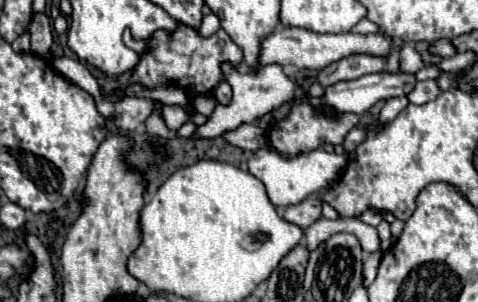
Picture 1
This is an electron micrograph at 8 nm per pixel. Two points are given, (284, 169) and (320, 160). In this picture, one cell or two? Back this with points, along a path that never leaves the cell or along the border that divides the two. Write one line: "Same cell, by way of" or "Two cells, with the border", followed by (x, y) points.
Same cell, by way of (309, 165)

